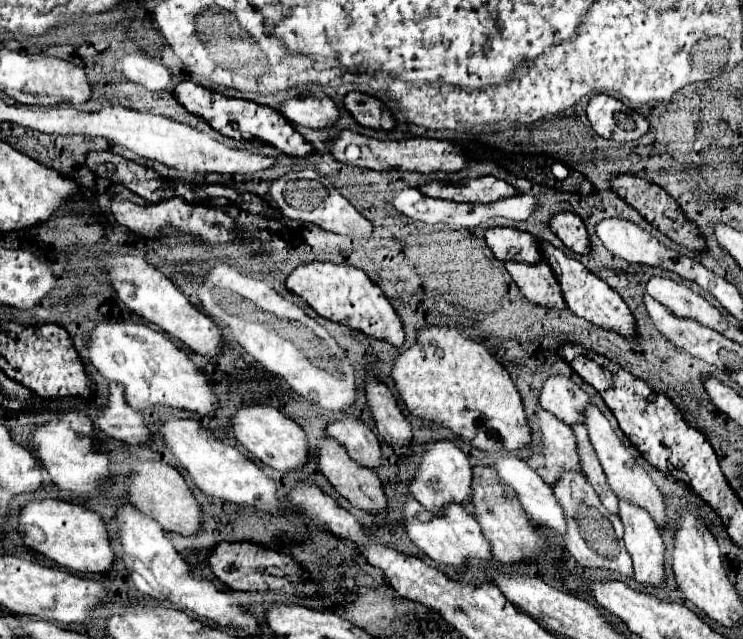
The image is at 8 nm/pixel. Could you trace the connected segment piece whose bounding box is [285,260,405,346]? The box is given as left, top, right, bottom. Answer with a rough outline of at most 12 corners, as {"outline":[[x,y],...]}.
{"outline":[[299,264],[285,278],[319,316],[401,346],[399,316],[355,266]]}

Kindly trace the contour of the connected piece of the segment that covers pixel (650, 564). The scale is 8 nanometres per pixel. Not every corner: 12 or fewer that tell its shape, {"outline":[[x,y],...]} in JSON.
{"outline":[[619,500],[635,580],[659,586],[665,546],[647,510]]}

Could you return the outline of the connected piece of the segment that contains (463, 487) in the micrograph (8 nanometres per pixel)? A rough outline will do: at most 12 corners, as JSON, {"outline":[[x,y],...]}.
{"outline":[[449,438],[421,444],[409,492],[431,510],[471,498],[471,464]]}

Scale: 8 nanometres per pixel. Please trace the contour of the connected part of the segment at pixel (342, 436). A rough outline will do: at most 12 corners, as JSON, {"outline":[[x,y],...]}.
{"outline":[[363,420],[329,422],[327,434],[365,468],[379,466],[379,440]]}

